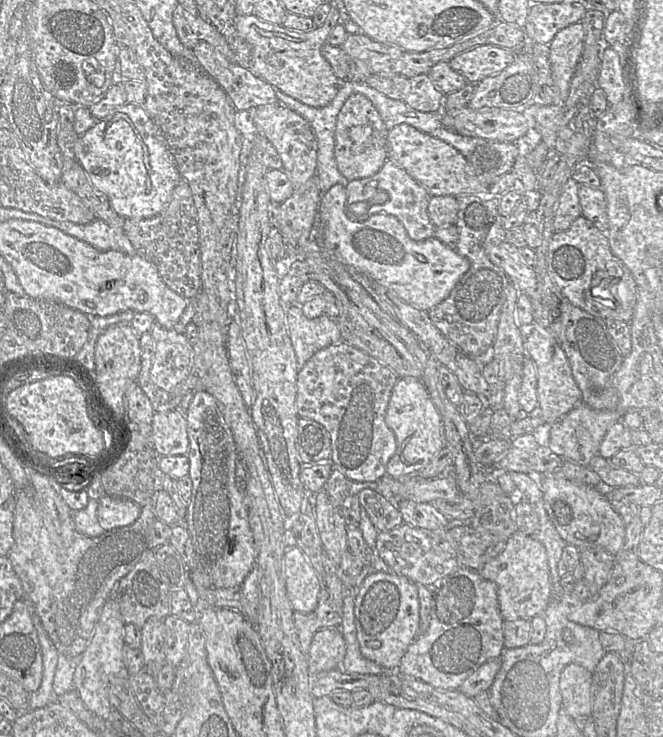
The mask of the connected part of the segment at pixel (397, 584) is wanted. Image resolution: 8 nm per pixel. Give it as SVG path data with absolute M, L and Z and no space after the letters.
M373 572L358 589L353 611L362 656L387 671L396 671L408 647L421 633L418 585L395 573Z

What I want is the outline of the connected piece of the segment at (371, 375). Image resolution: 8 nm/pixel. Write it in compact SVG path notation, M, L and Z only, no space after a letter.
M341 342L316 352L297 374L296 411L299 418L321 424L331 439L330 463L351 482L376 482L386 475L386 465L396 451L394 433L385 423L392 389L399 377L367 353Z

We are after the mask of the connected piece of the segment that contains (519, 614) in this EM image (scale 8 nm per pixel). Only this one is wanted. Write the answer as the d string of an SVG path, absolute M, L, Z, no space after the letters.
M513 534L506 541L503 551L478 572L497 585L499 609L505 621L531 620L535 616L542 616L551 601L552 586L546 549L531 535Z

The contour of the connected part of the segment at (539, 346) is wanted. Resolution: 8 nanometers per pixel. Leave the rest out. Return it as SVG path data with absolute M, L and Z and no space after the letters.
M534 323L529 326L520 326L525 350L528 358L532 358L537 371L538 406L532 413L538 413L547 424L553 424L570 410L582 403L582 393L577 386L568 358L552 336L549 329Z

